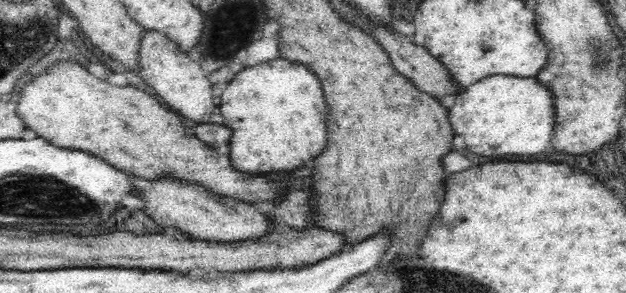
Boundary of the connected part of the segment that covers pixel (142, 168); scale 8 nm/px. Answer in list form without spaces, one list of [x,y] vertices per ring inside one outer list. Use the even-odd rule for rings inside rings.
[[[60,58],[50,62],[40,74],[36,74],[21,86],[16,106],[16,115],[22,124],[34,131],[40,138],[61,149],[86,152],[110,164],[119,171],[141,176],[146,180],[158,176],[160,172],[171,172],[178,178],[195,180],[226,196],[253,203],[266,213],[268,221],[275,230],[302,229],[309,227],[308,196],[312,183],[311,169],[302,165],[292,170],[280,170],[270,173],[246,173],[234,168],[229,154],[220,154],[216,148],[208,146],[203,140],[191,133],[184,118],[164,109],[152,96],[132,84],[127,86],[112,85],[92,75],[87,66]]]

